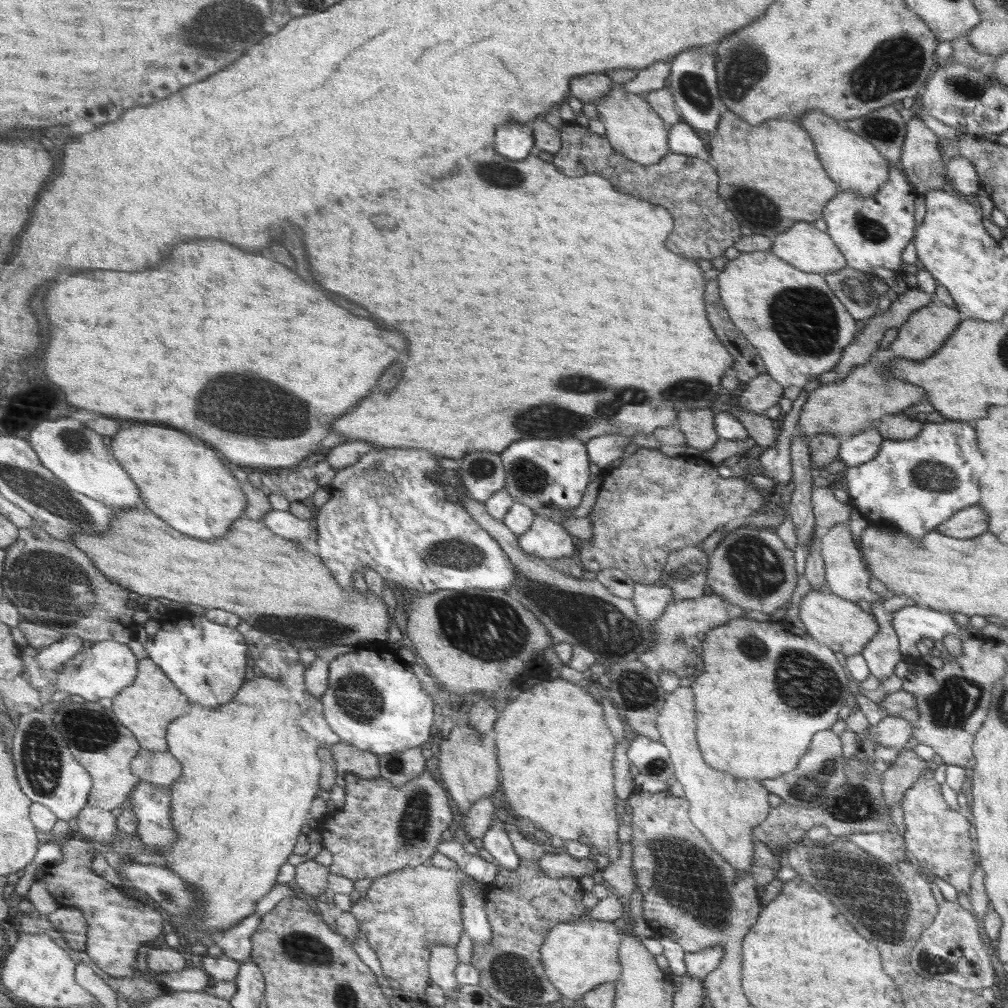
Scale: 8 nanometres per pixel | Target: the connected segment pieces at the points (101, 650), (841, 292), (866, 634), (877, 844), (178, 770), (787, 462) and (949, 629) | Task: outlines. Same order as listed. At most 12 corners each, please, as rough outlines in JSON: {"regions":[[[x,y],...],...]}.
{"regions":[[[94,643],[62,664],[59,685],[90,701],[137,680],[128,644]],[[847,267],[823,276],[852,318],[877,314],[871,273]],[[832,592],[799,602],[807,634],[846,657],[879,630],[872,613]],[[897,830],[856,832],[844,838],[882,862],[906,860]],[[142,749],[136,776],[172,787],[184,766],[172,752]],[[802,388],[776,444],[759,457],[764,476],[792,478],[791,439],[809,392]],[[904,606],[892,616],[900,652],[919,657],[921,638],[941,641],[954,634],[964,641],[984,637],[948,611]]]}

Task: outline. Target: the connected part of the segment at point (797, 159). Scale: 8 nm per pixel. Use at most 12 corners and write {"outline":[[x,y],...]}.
{"outline":[[727,110],[709,154],[753,234],[814,223],[840,192],[794,119]]}

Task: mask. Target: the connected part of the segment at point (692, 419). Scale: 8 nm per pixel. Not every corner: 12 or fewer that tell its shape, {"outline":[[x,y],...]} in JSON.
{"outline":[[712,409],[684,410],[676,427],[687,446],[706,451],[719,442]]}

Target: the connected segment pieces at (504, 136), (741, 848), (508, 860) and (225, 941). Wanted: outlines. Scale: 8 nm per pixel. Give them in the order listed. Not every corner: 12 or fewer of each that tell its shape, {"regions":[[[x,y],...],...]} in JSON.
{"regions":[[[520,122],[500,126],[496,152],[524,160],[534,146],[533,131]],[[690,688],[657,718],[692,822],[746,875],[756,824],[771,812],[762,782],[706,766]],[[493,822],[481,838],[494,862],[520,866],[506,828]],[[255,913],[224,934],[218,946],[239,963],[252,953],[252,934],[262,922]]]}

